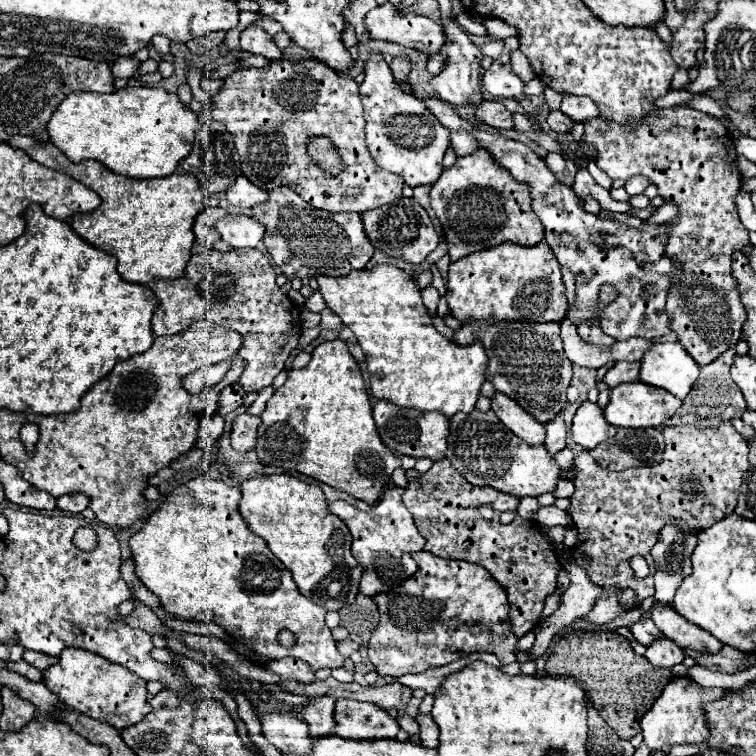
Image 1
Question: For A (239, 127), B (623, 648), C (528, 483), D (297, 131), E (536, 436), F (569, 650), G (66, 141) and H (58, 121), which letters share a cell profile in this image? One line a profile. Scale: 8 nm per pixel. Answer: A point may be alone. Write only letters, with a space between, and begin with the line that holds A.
A D
B F
C
E
G H

